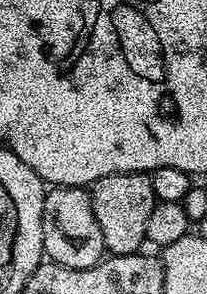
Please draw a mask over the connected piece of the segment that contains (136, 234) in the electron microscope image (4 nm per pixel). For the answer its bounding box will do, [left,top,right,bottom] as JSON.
[89,172,156,254]

